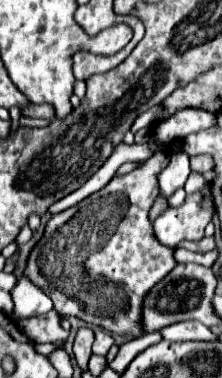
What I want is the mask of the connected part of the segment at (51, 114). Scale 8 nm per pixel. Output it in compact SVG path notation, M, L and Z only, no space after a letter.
M30 104L24 106L22 116L30 116L30 118L46 118L46 120L53 120L56 118L56 112L50 104Z

